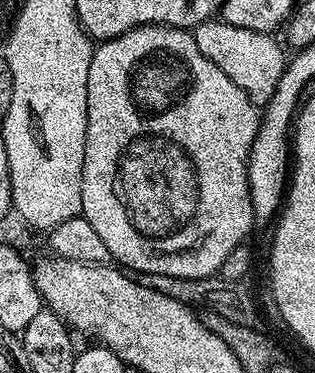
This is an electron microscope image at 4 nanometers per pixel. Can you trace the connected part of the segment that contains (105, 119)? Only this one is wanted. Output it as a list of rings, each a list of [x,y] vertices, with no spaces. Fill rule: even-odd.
[[[137,26],[135,30],[128,30],[117,38],[101,41],[93,49],[92,59],[90,60],[90,76],[88,77],[88,123],[86,124],[86,144],[84,145],[84,163],[82,164],[82,208],[80,213],[88,222],[91,218],[152,218],[152,224],[156,224],[154,220],[160,218],[160,230],[150,230],[146,234],[146,238],[140,238],[140,234],[130,232],[130,234],[120,236],[120,240],[118,240],[118,236],[114,236],[116,240],[114,238],[108,240],[107,244],[110,244],[110,248],[114,248],[112,257],[121,267],[127,268],[129,271],[137,270],[137,272],[132,272],[140,276],[143,274],[161,274],[162,276],[178,276],[179,278],[212,278],[219,275],[222,262],[226,259],[226,256],[234,251],[236,245],[243,243],[248,238],[246,237],[247,234],[254,230],[252,201],[248,187],[248,157],[250,156],[250,148],[254,144],[254,136],[260,130],[261,117],[261,111],[254,104],[250,104],[246,92],[242,92],[242,88],[238,88],[238,84],[234,84],[234,80],[230,80],[230,76],[226,76],[226,72],[222,72],[222,68],[210,64],[210,60],[206,60],[206,56],[202,56],[202,52],[198,52],[196,39],[189,31],[179,30],[173,26]]]

